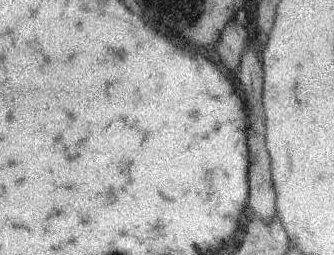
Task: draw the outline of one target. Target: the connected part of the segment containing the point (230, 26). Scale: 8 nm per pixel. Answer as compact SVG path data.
M235 18L230 20L226 24L226 28L222 30L218 46L216 46L220 59L224 62L226 68L236 70L240 66L240 59L242 54L244 54L244 50L246 50L247 44L248 32L245 26L238 24Z

